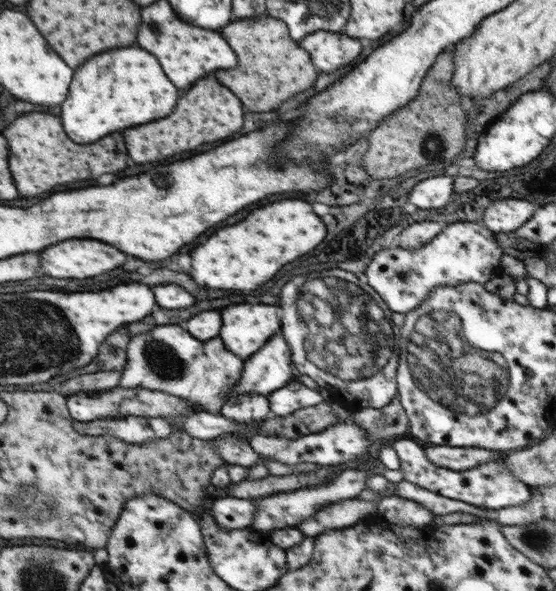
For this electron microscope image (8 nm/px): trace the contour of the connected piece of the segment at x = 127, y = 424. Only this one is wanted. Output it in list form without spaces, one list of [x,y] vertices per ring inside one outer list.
[[[125,416],[119,419],[98,419],[90,422],[74,421],[74,428],[90,436],[113,434],[128,444],[142,444],[155,438],[170,438],[173,426],[165,418]]]

